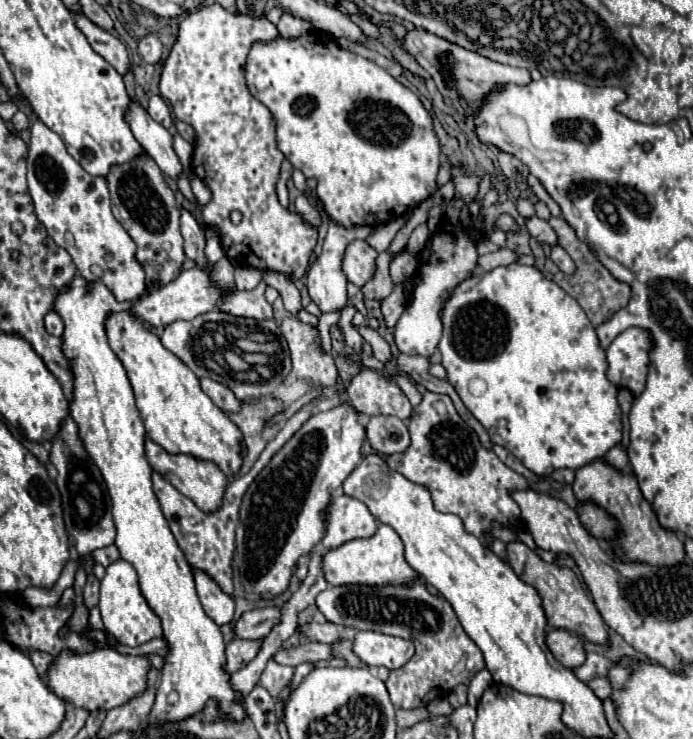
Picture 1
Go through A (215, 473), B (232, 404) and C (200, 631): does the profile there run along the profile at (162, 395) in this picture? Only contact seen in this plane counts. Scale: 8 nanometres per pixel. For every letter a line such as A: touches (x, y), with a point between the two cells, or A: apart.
A: touches (188, 454)
B: touches (210, 399)
C: touches (123, 366)

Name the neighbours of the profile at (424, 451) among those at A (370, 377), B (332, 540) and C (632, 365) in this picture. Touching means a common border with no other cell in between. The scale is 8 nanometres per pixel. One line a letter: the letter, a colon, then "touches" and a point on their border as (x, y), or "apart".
A: touches (411, 415)
B: apart
C: apart

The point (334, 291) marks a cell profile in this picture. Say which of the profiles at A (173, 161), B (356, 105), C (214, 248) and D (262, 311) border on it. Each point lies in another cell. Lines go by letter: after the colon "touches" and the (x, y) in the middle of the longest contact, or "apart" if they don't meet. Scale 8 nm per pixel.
A: apart
B: touches (350, 225)
C: apart
D: apart

